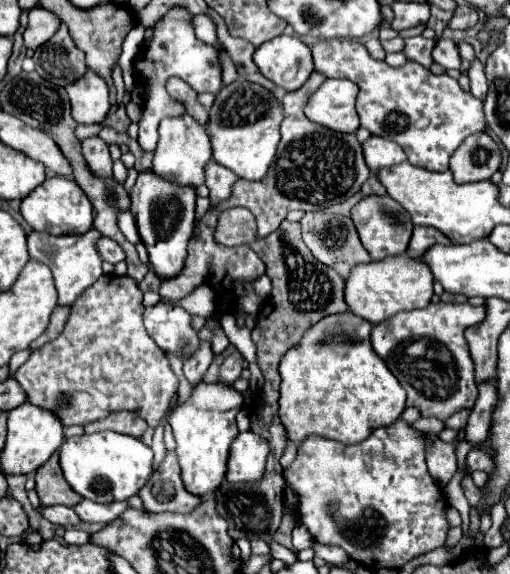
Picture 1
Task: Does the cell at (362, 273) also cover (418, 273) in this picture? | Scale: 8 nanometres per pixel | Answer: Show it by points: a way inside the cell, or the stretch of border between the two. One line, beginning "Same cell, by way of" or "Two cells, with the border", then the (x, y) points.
Same cell, by way of (389, 265)

